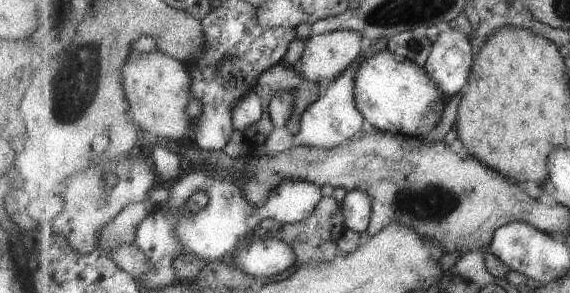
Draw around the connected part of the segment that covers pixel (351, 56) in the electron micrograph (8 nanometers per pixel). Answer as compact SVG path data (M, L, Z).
M339 29L312 35L298 66L305 78L325 87L334 83L366 51L364 34L353 29Z

